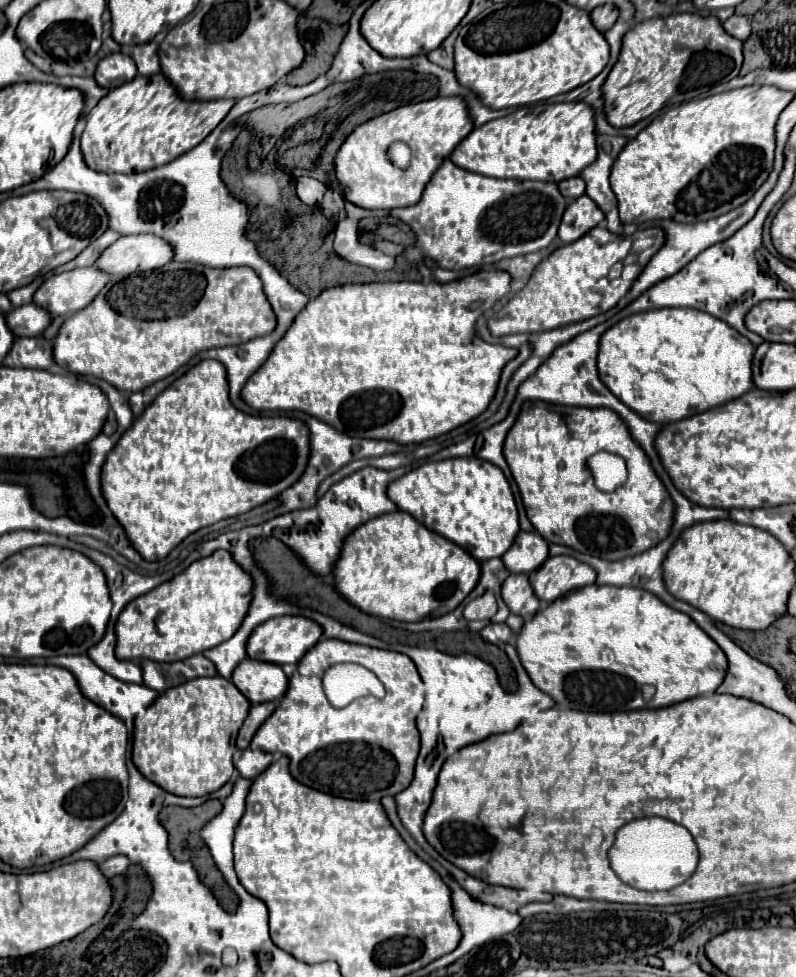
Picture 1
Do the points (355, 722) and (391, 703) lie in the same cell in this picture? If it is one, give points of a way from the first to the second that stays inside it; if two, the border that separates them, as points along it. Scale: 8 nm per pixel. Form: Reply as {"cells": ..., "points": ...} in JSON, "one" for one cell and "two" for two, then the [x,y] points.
{"cells":"one","points":[[372,714]]}

